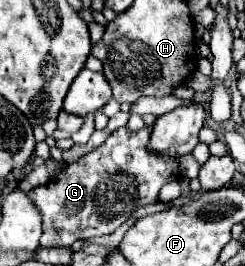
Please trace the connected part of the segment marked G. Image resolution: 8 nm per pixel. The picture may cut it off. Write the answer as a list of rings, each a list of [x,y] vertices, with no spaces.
[[[124,127],[114,131],[100,147],[64,165],[48,185],[28,191],[28,197],[40,209],[42,237],[40,245],[70,247],[78,239],[102,237],[118,229],[138,207],[158,201],[162,185],[180,177],[180,165],[174,157],[164,157],[146,149],[148,131],[128,133]]]

